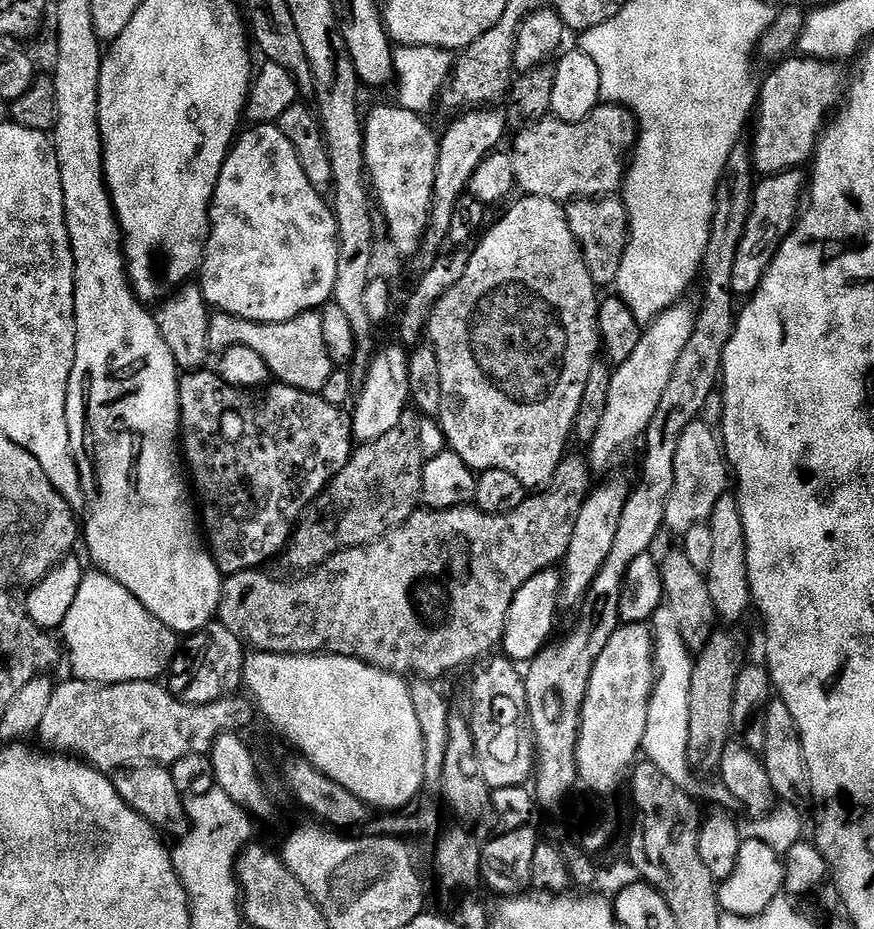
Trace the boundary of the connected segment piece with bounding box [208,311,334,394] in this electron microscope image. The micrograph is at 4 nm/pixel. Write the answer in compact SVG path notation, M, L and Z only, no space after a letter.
M213 311L211 313L209 353L219 354L230 346L250 346L266 362L269 373L279 383L294 386L303 392L319 393L326 386L334 366L330 354L326 354L326 341L322 334L322 318L319 311L303 312L290 322L250 322L234 314Z

